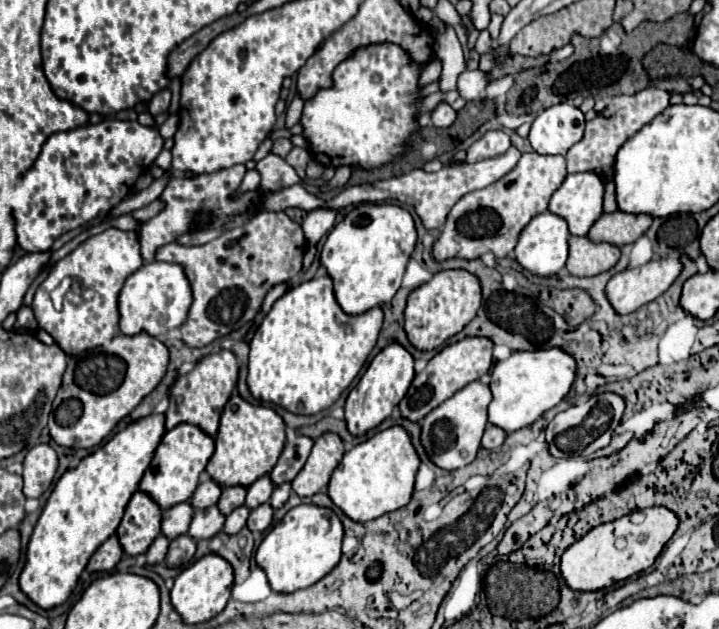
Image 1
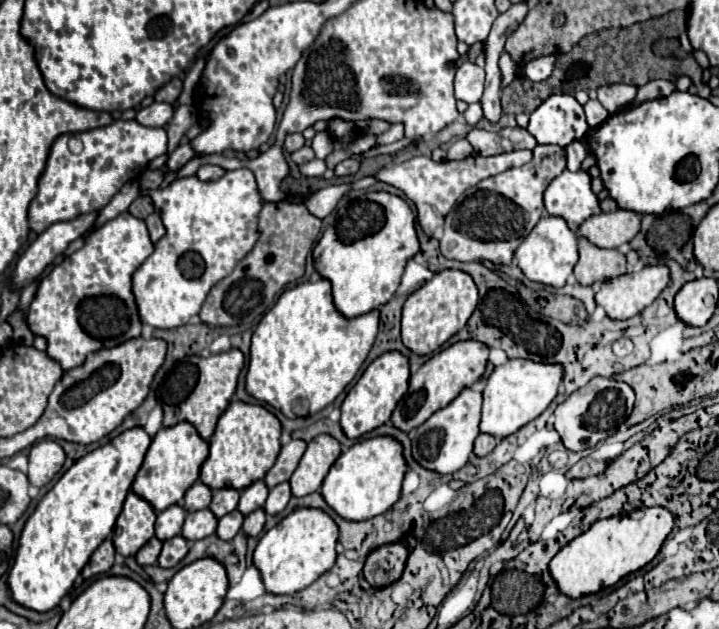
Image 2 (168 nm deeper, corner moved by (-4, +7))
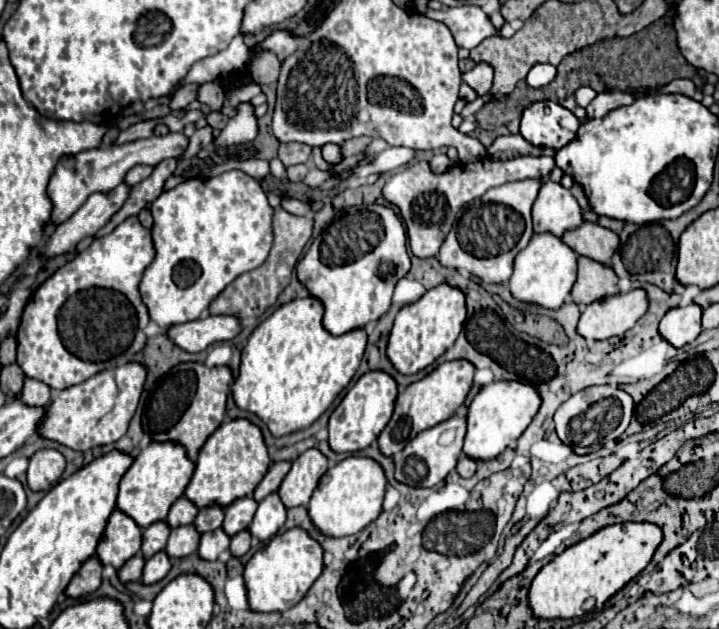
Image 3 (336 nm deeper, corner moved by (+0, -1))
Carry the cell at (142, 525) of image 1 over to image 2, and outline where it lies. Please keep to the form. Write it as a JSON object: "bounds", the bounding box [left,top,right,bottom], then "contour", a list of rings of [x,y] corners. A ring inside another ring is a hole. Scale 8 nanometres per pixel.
{"bounds":[112,492,156,556],"contour":[[[130,492],[112,534],[116,552],[122,556],[134,556],[154,536],[154,522],[156,512],[152,506]]]}

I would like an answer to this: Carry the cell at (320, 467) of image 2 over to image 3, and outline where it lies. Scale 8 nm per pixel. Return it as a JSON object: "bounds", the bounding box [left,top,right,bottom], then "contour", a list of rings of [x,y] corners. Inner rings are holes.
{"bounds":[278,448,328,508],"contour":[[[310,448],[304,454],[300,454],[278,488],[284,506],[294,508],[308,504],[314,488],[318,486],[318,480],[326,470],[328,458],[318,448]]]}

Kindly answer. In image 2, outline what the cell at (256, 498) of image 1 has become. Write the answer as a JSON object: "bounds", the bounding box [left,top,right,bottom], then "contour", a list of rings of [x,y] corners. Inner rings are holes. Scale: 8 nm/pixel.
{"bounds":[238,480,268,516],"contour":[[[262,480],[250,484],[248,488],[244,488],[240,492],[240,502],[238,502],[238,510],[248,516],[250,512],[254,512],[256,508],[262,508],[264,502],[266,502],[266,496],[268,496],[268,488]]]}

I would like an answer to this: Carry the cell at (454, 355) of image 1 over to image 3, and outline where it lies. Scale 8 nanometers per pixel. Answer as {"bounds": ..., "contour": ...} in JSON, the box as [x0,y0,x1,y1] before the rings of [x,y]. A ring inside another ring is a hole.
{"bounds":[378,360,476,456],"contour":[[[452,360],[452,362],[442,362],[436,370],[426,374],[422,380],[412,382],[396,400],[396,410],[386,424],[386,428],[378,436],[378,444],[382,454],[394,456],[400,452],[418,432],[432,428],[440,424],[442,420],[450,418],[466,400],[472,380],[474,380],[474,370],[476,366],[468,360]]]}

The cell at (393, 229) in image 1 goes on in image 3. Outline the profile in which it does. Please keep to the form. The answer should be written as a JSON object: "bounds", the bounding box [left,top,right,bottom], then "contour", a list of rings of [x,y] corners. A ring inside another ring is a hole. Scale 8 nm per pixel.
{"bounds":[296,204,410,336],"contour":[[[382,204],[344,208],[342,212],[334,214],[332,222],[314,234],[308,252],[296,266],[298,280],[310,290],[312,296],[322,300],[322,324],[334,336],[354,328],[364,328],[370,320],[386,314],[394,286],[408,274],[408,270],[410,256],[406,250],[406,230],[396,212]],[[338,216],[342,216],[342,222]],[[340,258],[356,260],[344,262]]]}

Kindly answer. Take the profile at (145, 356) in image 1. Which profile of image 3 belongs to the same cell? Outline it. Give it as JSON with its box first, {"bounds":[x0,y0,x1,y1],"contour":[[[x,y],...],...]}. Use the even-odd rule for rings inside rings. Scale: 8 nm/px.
{"bounds":[38,362,146,452],"contour":[[[126,362],[114,370],[94,374],[82,384],[60,390],[48,404],[46,416],[38,426],[38,436],[50,438],[58,444],[64,444],[80,452],[94,446],[116,442],[128,430],[144,382],[146,382],[146,366],[140,362]]]}

